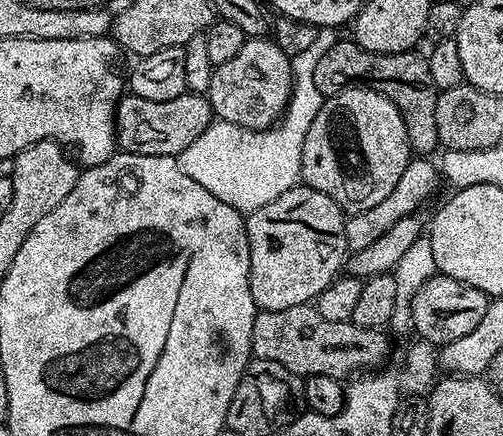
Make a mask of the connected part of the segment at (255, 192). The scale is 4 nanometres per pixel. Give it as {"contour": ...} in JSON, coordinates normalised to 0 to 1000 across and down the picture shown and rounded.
{"contour":[[[664,62],[632,64],[622,85],[622,103],[614,112],[590,122],[579,138],[579,229],[563,261],[555,266],[547,289],[519,300],[487,296],[461,282],[421,278],[416,296],[356,353],[356,376],[406,433],[416,433],[423,452],[447,461],[447,470],[463,470],[477,489],[497,489],[535,470],[559,443],[596,417],[602,388],[602,335],[606,305],[614,305],[614,287],[622,287],[622,268],[638,250],[646,220],[630,204],[630,186],[622,167],[630,161],[630,140],[638,140],[644,122],[654,122],[670,94]]]}

